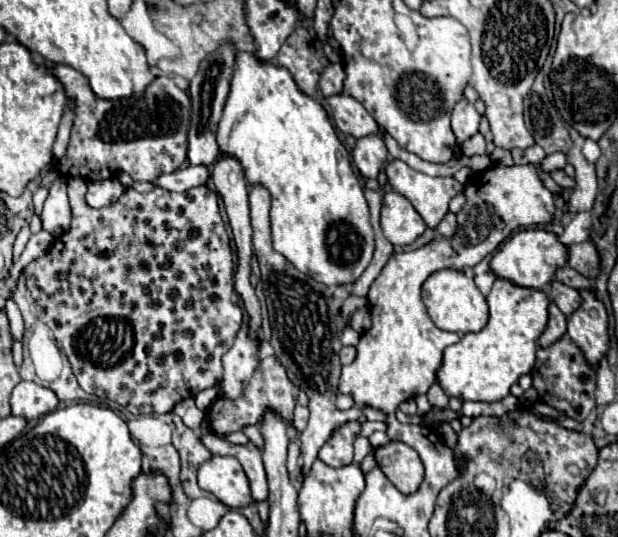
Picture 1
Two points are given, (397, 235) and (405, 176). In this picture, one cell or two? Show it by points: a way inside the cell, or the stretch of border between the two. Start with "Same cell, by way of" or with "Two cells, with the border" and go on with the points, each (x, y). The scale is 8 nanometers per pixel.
Two cells, with the border (389, 189), (401, 193), (412, 203), (414, 209), (424, 219), (427, 228)

